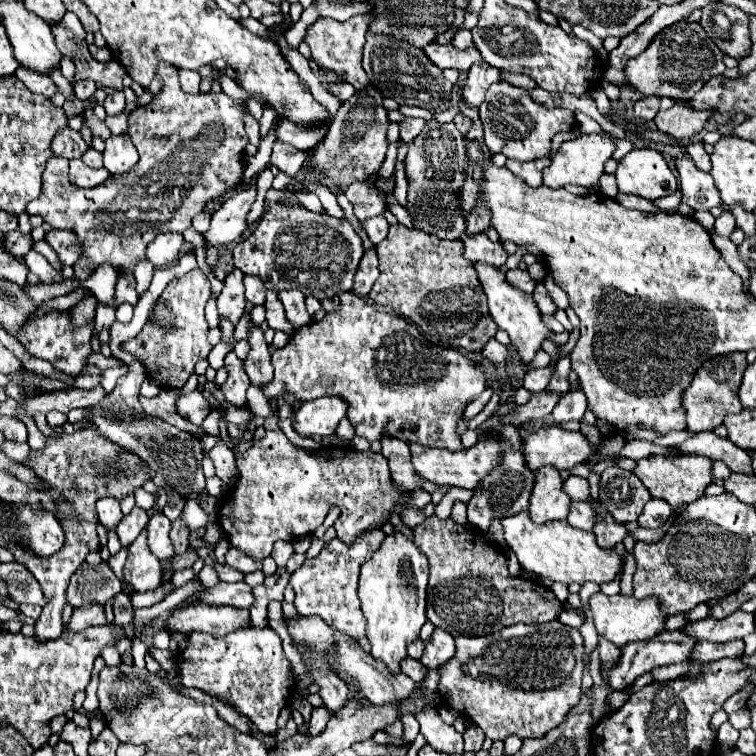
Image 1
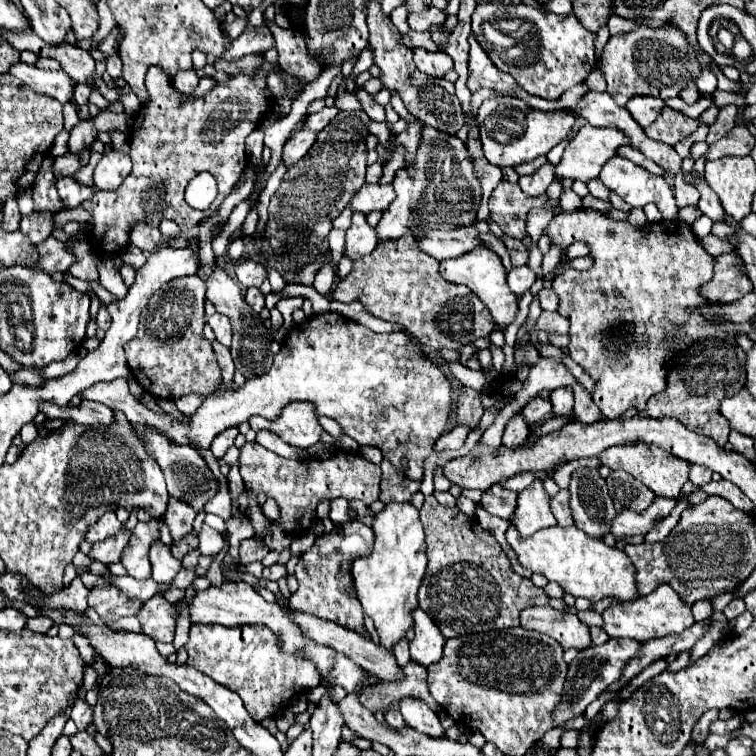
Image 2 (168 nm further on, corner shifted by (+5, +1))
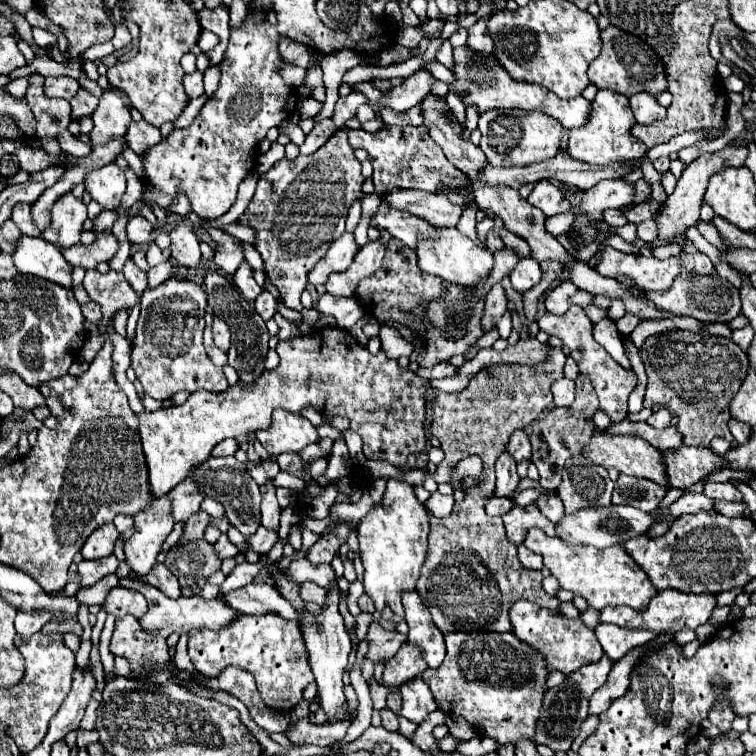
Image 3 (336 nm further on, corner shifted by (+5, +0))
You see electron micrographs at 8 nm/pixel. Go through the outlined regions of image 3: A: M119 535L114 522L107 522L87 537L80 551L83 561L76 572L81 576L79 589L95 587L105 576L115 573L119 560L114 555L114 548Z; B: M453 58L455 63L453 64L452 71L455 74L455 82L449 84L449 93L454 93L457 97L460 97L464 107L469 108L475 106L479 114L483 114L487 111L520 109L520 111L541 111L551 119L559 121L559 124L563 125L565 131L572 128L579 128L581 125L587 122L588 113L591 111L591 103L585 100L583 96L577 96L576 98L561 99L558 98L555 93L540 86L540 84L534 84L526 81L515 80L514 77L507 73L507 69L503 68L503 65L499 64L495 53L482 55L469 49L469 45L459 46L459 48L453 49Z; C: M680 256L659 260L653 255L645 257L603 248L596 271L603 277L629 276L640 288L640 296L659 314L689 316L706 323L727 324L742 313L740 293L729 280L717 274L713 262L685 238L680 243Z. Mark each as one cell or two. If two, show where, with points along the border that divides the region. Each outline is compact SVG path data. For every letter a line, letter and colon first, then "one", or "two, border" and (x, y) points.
A: two, border (113, 555), (108, 555), (105, 558), (83, 560)
B: one
C: two, border (678, 256), (678, 274), (667, 289), (641, 291)

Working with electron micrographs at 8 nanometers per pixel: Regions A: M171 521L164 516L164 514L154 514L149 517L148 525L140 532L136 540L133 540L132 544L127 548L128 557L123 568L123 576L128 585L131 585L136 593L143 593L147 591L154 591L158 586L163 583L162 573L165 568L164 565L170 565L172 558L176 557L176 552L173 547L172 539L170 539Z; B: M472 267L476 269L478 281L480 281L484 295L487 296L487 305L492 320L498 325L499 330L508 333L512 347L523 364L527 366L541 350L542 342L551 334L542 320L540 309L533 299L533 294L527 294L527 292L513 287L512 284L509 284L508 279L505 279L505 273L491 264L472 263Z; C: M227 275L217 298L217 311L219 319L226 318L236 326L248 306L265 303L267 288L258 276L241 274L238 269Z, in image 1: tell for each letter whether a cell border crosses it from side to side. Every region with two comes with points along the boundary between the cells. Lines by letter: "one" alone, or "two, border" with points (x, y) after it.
A: two, border (146, 529), (146, 543), (149, 550), (164, 564)
B: one
C: two, border (245, 275), (242, 278), (242, 283), (248, 305)

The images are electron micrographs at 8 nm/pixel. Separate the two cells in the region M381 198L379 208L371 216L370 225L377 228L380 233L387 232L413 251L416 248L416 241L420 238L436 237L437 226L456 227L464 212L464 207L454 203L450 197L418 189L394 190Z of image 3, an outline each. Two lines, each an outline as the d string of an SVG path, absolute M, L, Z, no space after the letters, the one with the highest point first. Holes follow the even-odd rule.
M418 189L394 190L381 198L394 208L424 218L434 227L456 227L464 212L464 207L450 197Z
M384 201L371 216L370 225L377 228L380 233L387 232L392 238L396 238L413 251L416 248L416 241L420 238L434 238L438 233L437 227L424 218L394 208Z

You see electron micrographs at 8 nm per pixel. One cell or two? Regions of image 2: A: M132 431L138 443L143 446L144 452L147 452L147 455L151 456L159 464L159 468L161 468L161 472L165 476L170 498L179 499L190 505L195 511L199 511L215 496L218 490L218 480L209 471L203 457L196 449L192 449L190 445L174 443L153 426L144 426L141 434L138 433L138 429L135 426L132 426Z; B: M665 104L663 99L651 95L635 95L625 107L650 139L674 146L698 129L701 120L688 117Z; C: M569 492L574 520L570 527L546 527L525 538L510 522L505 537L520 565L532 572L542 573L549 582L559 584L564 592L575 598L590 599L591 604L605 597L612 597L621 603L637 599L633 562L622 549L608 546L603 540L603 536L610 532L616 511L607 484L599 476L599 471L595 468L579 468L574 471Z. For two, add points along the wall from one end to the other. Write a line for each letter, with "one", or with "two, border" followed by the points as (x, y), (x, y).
A: one
B: two, border (665, 105), (654, 120), (643, 128)
C: two, border (574, 523), (590, 536), (602, 538)

